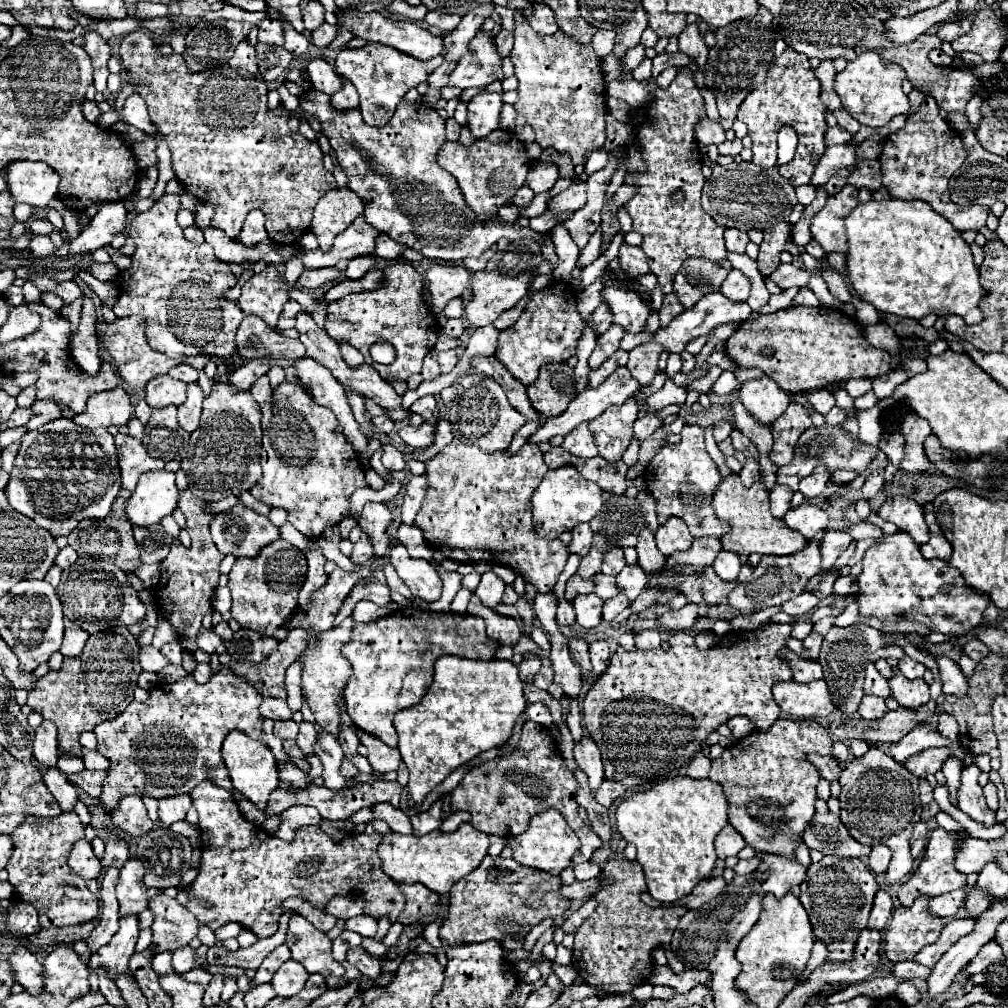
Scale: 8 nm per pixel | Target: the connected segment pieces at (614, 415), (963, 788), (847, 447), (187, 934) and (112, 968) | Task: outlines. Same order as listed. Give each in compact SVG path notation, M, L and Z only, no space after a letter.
M627 398L621 406L609 406L599 418L591 420L591 432L595 434L595 444L599 456L609 462L619 462L633 438L633 422L637 418L635 398Z
M971 754L971 756L973 756L973 762L969 766L963 766L961 770L961 786L957 790L957 808L981 824L993 826L995 812L989 810L983 796L983 788L977 782L977 776L981 774L979 766L975 764L977 754Z
M811 426L799 436L799 442L795 446L795 458L787 466L777 470L777 482L789 486L791 490L797 490L799 480L809 476L815 470L815 466L827 466L831 472L845 468L861 474L877 456L877 452L879 452L877 446L863 444L859 438L853 438L847 430L843 430L843 426L821 426L821 428Z
M155 896L149 900L153 910L153 944L159 952L177 950L179 946L187 946L199 930L197 918L181 906L177 900L167 896Z
M129 914L127 918L121 918L119 924L121 926L117 934L111 938L111 942L99 948L89 960L93 970L97 970L99 966L107 966L111 978L129 972L129 958L135 952L135 944L139 938L139 916Z

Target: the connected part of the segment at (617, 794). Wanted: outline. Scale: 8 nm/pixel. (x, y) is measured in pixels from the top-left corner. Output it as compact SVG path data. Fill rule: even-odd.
M605 780L605 782L601 784L601 788L597 790L597 794L595 794L595 800L597 800L601 806L609 808L609 806L611 806L617 798L621 798L625 792L627 792L627 788L625 788L621 782Z

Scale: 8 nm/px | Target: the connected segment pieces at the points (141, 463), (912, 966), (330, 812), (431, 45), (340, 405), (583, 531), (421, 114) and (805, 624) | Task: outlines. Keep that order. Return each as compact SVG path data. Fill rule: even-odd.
M117 434L115 446L117 446L117 456L119 456L119 468L121 468L121 484L129 492L135 490L137 480L143 472L165 466L163 460L155 460L147 454L141 440L135 440L125 434Z
M897 962L893 964L893 970L891 970L891 976L893 978L901 978L901 980L907 980L907 978L927 978L931 974L931 968L925 968L917 962Z
M373 780L369 784L357 784L357 786L351 786L351 788L343 788L343 790L331 790L331 788L325 788L325 786L313 786L307 790L283 790L283 788L277 788L273 794L271 794L271 800L269 800L269 806L267 806L267 812L261 812L253 806L253 802L247 802L247 798L239 798L239 808L243 812L243 816L255 824L263 824L267 816L273 816L273 814L281 814L285 808L289 806L295 806L295 804L305 804L305 806L315 806L321 814L321 818L327 818L327 820L345 820L349 818L353 812L357 812L359 808L369 808L373 804L379 804L379 802L389 802L389 804L395 804L399 806L399 796L401 796L401 784L399 782L385 782L385 780Z
M337 8L335 14L337 14L337 26L339 28L351 30L357 38L363 38L365 42L387 44L387 46L393 46L393 48L397 48L397 50L401 50L413 58L419 58L419 60L429 60L429 58L445 52L441 46L441 38L433 36L429 30L417 26L415 22L391 20L391 18L385 18L381 12L361 12L357 8Z
M307 356L299 358L299 362L295 362L295 368L297 368L297 378L311 390L315 402L333 410L339 426L343 428L345 438L351 442L355 452L365 454L369 438L361 432L361 426L353 418L351 406L345 396L345 388L333 378L333 374L325 366L319 366L319 362L315 362L313 358Z
M579 524L575 526L575 530L571 530L571 544L567 546L569 552L573 554L579 554L579 556L585 556L593 544L593 530L589 528L589 524Z
M319 90L305 92L299 102L301 102L301 108L305 112L313 114L319 120L323 134L331 142L331 148L335 148L337 162L341 164L341 168L349 176L347 186L363 200L365 220L371 222L383 234L391 236L395 242L401 242L413 250L419 250L425 258L447 260L447 262L463 260L467 256L481 256L487 248L497 244L501 238L519 240L523 236L531 236L537 242L541 242L539 232L533 232L531 228L521 228L517 222L505 224L499 218L493 218L487 222L477 220L477 230L465 230L465 226L469 226L469 222L471 224L475 222L475 214L465 204L455 178L437 164L437 150L447 140L445 138L445 120L441 116L437 116L437 110L433 110L425 102L411 104L403 98L399 102L399 110L393 114L393 118L383 128L367 126L357 108L335 110L329 102L329 96L319 94Z
M803 616L803 618L799 618L799 620L792 625L791 636L802 641L807 634L811 632L811 626L813 626L811 616Z

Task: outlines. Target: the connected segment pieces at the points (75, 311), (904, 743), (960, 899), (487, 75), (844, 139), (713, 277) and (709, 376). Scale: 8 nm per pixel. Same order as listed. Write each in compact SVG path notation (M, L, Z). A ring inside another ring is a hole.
M77 298L75 302L63 306L63 308L61 308L61 314L67 316L67 320L71 320L73 332L75 332L75 330L77 330L77 324L79 324L79 316L81 316L81 298Z
M923 724L923 726L917 726L915 730L911 730L901 742L893 744L891 756L897 762L905 762L909 756L913 756L921 750L933 748L933 746L947 746L955 754L955 758L959 758L959 760L963 760L967 754L965 748L959 746L959 742L945 738L943 734L939 734L939 730L933 730L929 724Z
M963 886L961 890L955 890L955 892L937 896L937 898L931 900L931 910L933 910L935 914L939 914L939 916L953 918L955 912L957 912L959 908L963 908L965 898L967 898L969 892L971 892L971 886Z
M481 30L469 42L469 50L463 54L457 68L451 72L449 86L457 86L461 90L483 88L489 86L493 80L503 80L501 58L495 52L491 34Z
M841 126L827 128L827 132L825 132L825 142L827 142L827 146L831 146L831 144L849 144L851 138L853 138L853 136L851 136L847 130L843 130Z
M689 258L683 262L675 276L673 294L685 308L691 308L699 302L703 294L719 290L725 276L727 270L719 264L705 258Z
M711 366L709 372L703 376L703 378L695 378L693 382L689 382L689 386L685 386L687 392L709 392L713 382L717 380L717 376L721 374L723 370L719 366Z

